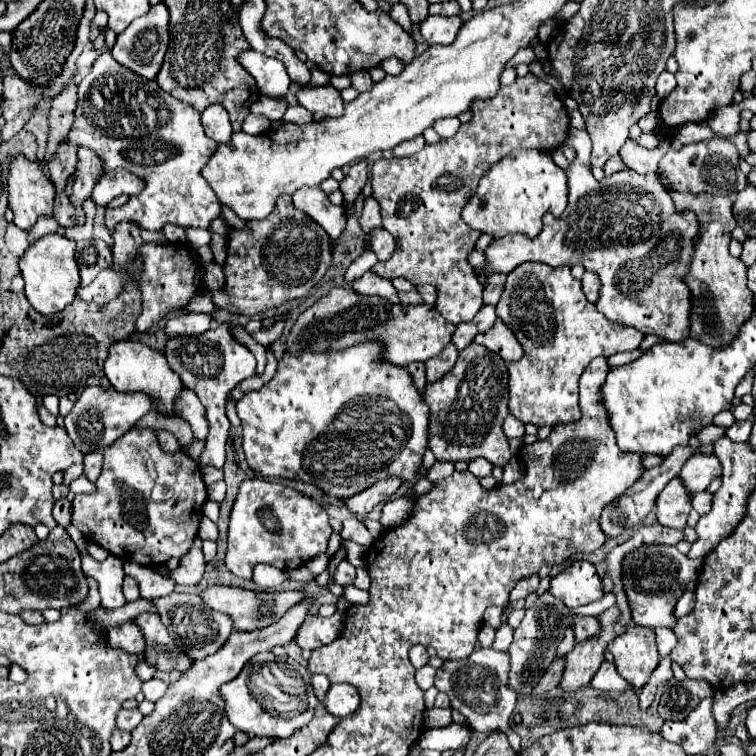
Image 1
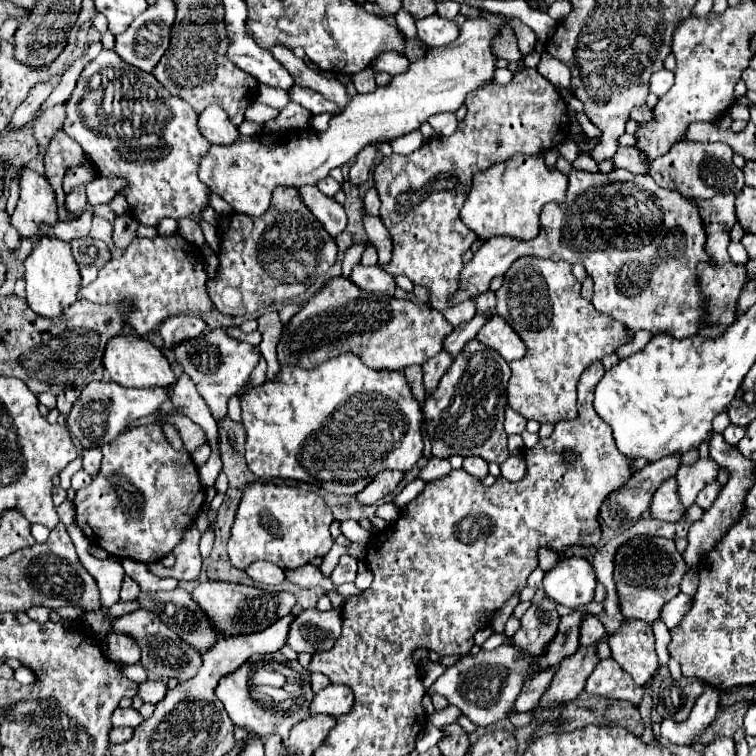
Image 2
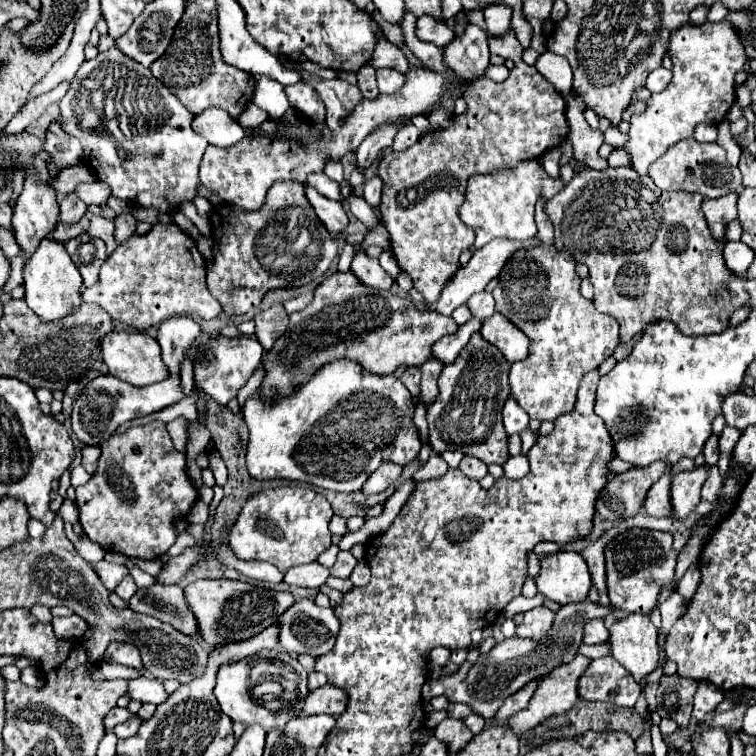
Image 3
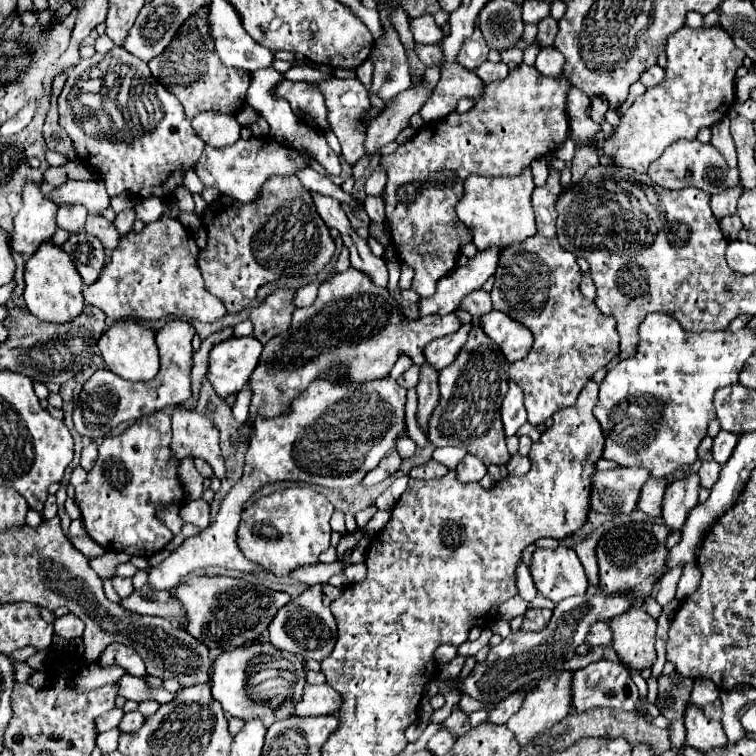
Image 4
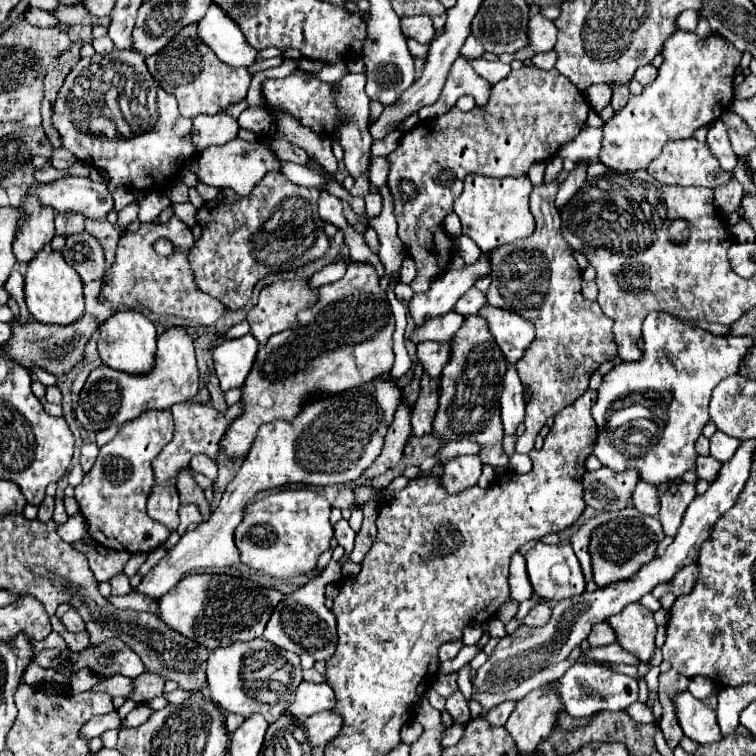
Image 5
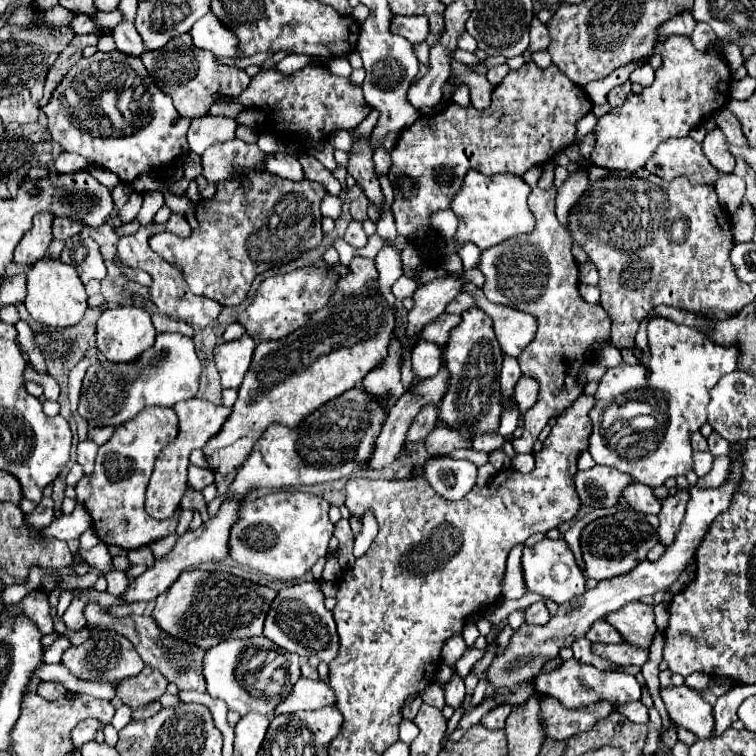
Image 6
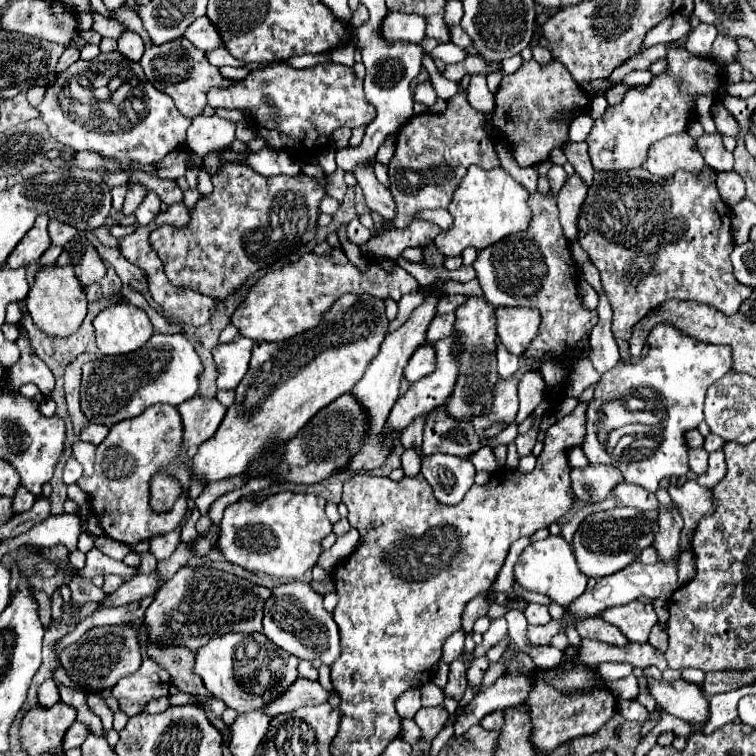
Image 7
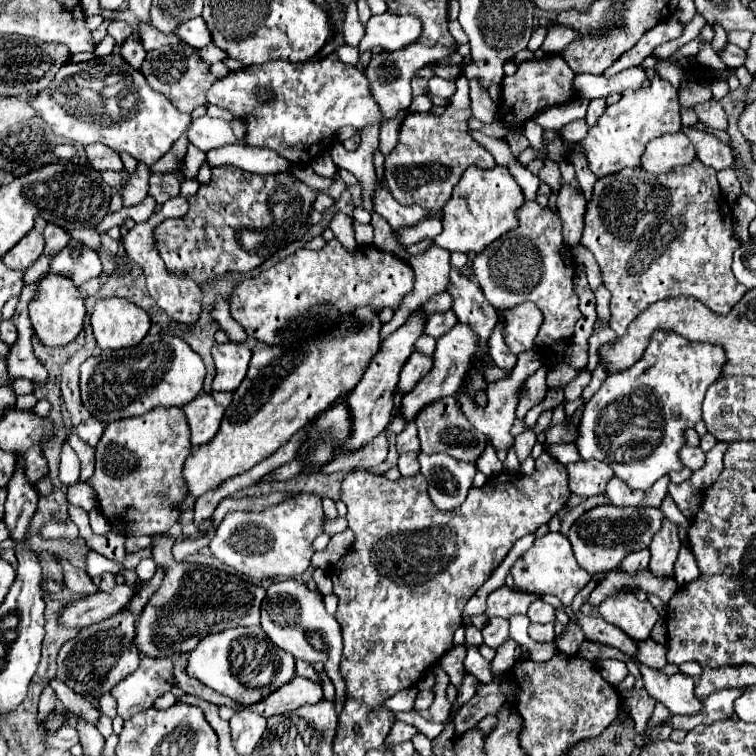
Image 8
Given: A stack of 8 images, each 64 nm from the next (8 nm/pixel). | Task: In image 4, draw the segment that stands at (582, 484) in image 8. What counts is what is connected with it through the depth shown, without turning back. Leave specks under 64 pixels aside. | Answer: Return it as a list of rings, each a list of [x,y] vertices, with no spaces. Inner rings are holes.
[[[620,468],[620,470],[606,470],[606,472],[596,472],[592,476],[594,486],[592,486],[592,508],[600,514],[616,516],[616,514],[630,514],[636,510],[636,502],[640,500],[640,486],[648,482],[650,474],[644,468]]]

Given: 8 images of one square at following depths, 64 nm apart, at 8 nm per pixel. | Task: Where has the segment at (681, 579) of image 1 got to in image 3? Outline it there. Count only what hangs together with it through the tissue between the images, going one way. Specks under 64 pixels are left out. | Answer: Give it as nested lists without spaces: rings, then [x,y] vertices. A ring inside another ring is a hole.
[[[628,530],[606,548],[608,594],[614,610],[622,614],[650,614],[658,606],[664,588],[674,590],[678,552],[672,548],[672,534],[658,530]]]

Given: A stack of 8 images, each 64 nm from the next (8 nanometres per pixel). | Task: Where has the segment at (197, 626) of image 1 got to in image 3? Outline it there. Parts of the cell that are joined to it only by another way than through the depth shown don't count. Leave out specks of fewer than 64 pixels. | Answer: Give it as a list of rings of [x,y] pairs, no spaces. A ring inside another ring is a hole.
[[[178,584],[140,588],[128,604],[136,612],[162,618],[162,622],[168,622],[172,628],[182,630],[186,636],[192,636],[196,640],[200,638],[196,634],[196,616],[192,610],[188,610],[184,590]]]

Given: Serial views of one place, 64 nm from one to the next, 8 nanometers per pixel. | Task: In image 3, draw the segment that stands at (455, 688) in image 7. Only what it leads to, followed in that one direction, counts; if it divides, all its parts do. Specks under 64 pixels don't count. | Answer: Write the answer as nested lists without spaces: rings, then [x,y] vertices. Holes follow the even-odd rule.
[[[446,718],[446,720],[442,720],[442,722],[436,726],[436,736],[440,738],[440,742],[446,744],[448,754],[456,754],[458,750],[462,750],[462,748],[470,742],[470,738],[472,738],[474,734],[462,724],[462,720]]]

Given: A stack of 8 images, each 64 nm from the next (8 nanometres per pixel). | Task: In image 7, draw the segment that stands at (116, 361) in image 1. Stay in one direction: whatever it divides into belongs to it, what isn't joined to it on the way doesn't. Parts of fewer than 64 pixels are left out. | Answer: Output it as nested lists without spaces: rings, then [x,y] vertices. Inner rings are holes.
[[[112,304],[94,318],[96,346],[104,356],[130,354],[144,346],[154,326],[148,314],[132,304]]]

